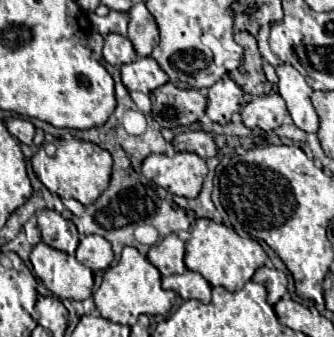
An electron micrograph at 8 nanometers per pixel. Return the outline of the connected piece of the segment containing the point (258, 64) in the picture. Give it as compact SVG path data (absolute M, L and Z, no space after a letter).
M236 32L234 40L244 48L244 62L238 68L236 84L252 96L262 96L266 92L272 92L272 84L266 80L262 70L262 58L256 46L256 38L248 32Z

